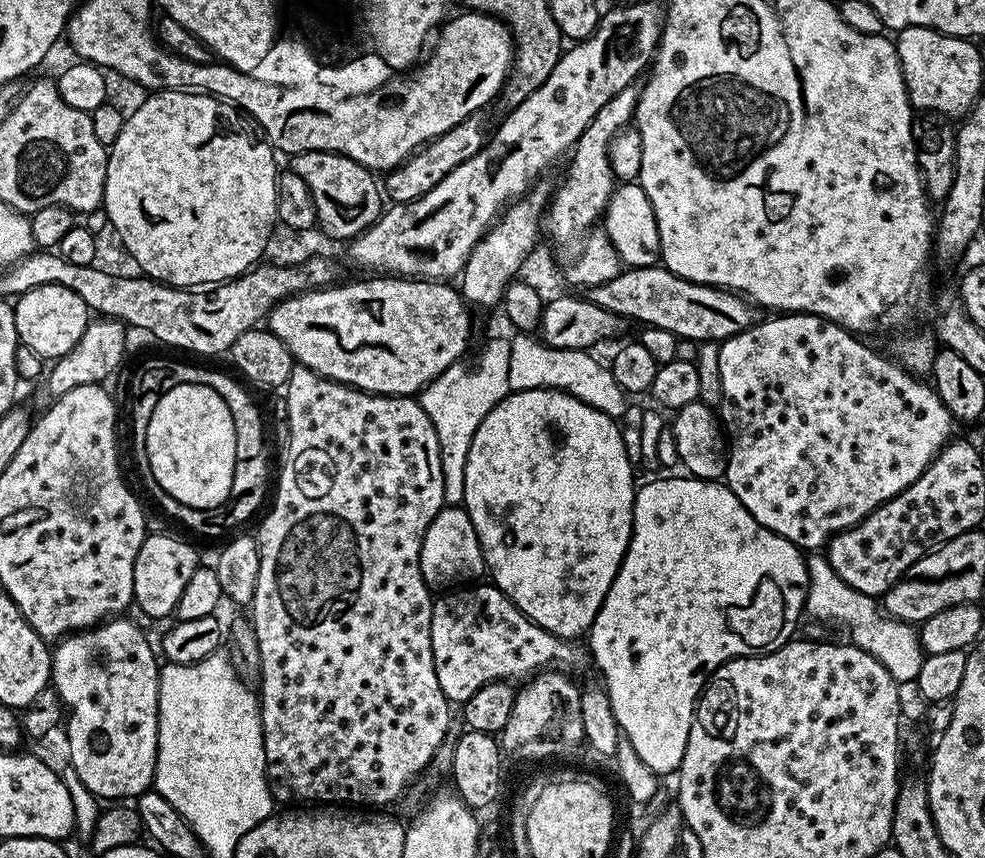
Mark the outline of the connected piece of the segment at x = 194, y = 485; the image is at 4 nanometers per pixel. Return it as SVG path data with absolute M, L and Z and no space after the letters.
M180 384L168 393L160 394L150 416L149 425L146 426L143 455L158 486L178 502L194 508L219 509L230 494L237 462L234 450L234 418L230 418L226 402L222 402L219 394L205 384Z

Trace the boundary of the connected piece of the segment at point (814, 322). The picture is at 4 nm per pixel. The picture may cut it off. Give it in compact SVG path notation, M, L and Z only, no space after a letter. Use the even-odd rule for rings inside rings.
M776 314L773 317L773 320L761 319L752 327L719 341L718 369L722 392L718 419L726 433L728 450L728 469L724 471L723 479L738 498L738 502L742 502L742 506L746 506L746 510L762 526L786 538L801 550L823 549L837 532L853 528L859 520L865 520L878 505L894 498L920 477L922 469L928 468L932 459L953 439L954 417L940 401L940 395L931 383L923 384L919 375L908 372L895 359L887 355L884 357L882 353L867 348L860 341L863 339L859 335L849 332L842 325L825 320L822 316L807 314Z

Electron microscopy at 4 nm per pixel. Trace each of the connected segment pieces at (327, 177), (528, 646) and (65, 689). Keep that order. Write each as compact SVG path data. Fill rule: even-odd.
M303 152L297 156L291 157L291 171L306 182L310 194L314 198L316 207L316 223L319 229L341 242L351 241L352 237L360 235L380 216L382 203L382 188L378 183L377 177L369 172L367 168L362 167L358 162L346 158L337 152Z
M491 583L448 590L441 596L432 605L430 638L438 686L449 701L468 700L470 694L492 680L526 680L548 667L575 672L583 666L584 656L586 660L585 649L579 643L560 639L538 626Z
M112 618L112 619L109 619L109 620L108 620L108 621L107 621L107 622L105 622L105 623L102 623L102 624L98 624L98 625L96 625L96 627L94 627L94 628L90 628L90 629L87 629L87 630L85 630L85 631L83 631L83 632L77 632L77 633L75 633L75 634L73 634L73 635L71 635L71 636L66 636L66 637L64 637L64 639L63 639L63 640L61 640L61 641L59 641L59 643L57 643L57 644L56 644L56 645L55 645L55 648L54 648L54 651L53 651L53 652L52 652L52 678L51 678L51 681L50 681L50 684L51 684L51 687L53 687L53 688L55 688L55 690L56 690L56 693L57 693L57 694L58 694L58 695L60 695L60 700L61 700L61 702L62 702L62 703L63 703L63 704L64 704L64 707L65 707L65 709L66 709L66 728L67 728L67 724L68 724L68 756L69 756L69 758L70 758L70 759L72 759L72 768L73 768L73 770L74 770L74 771L76 771L76 776L77 776L77 778L78 778L78 779L80 779L80 780L81 780L81 782L82 782L82 783L84 783L84 788L85 788L85 790L86 790L86 791L88 791L88 792L93 792L93 794L94 794L94 795L96 795L96 796L101 796L101 798L102 798L102 799L104 799L104 800L108 800L108 801L106 801L106 802L123 802L123 801L122 801L122 800L124 800L124 799L126 799L126 798L127 798L127 796L129 796L129 798L135 798L135 797L137 797L137 796L141 796L141 794L143 794L143 792L147 792L147 791L149 791L149 789L151 789L151 788L152 788L152 787L153 787L153 784L154 784L154 781L155 781L155 778L156 778L156 727L157 727L157 726L158 726L158 722L159 722L159 721L160 721L160 718L159 718L159 715L158 715L158 713L157 713L157 711L156 711L156 697L157 697L157 696L159 696L159 695L160 695L160 668L159 668L159 667L158 667L158 663L157 663L157 664L156 664L156 656L155 656L155 654L154 654L154 653L152 653L152 648L151 648L151 646L150 646L150 645L148 645L148 640L147 640L147 638L146 638L146 637L144 637L144 632L143 632L143 630L142 630L142 629L140 629L140 628L139 628L139 626L138 626L138 625L136 625L136 624L131 624L131 622L130 622L130 621L128 621L128 620L124 620L124 619L128 619L128 618ZM122 737L123 737L123 739L124 739L124 740L125 740L125 741L127 741L127 744L126 744L126 752L127 752L127 755L125 755L125 756L123 756L123 755L121 755L121 756L108 756L108 740L122 740Z

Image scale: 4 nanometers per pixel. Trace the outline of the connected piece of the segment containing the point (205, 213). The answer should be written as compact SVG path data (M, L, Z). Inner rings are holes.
M157 91L149 95L134 110L134 114L125 119L122 134L108 148L108 165L106 166L106 186L104 187L104 208L108 222L121 235L123 251L132 255L139 271L149 280L169 284L172 288L199 289L201 286L223 284L248 271L264 256L264 247L271 236L271 230L278 223L276 218L276 168L277 157L267 139L261 138L255 131L244 129L245 117L233 105L216 96L205 96L202 92L165 92Z

